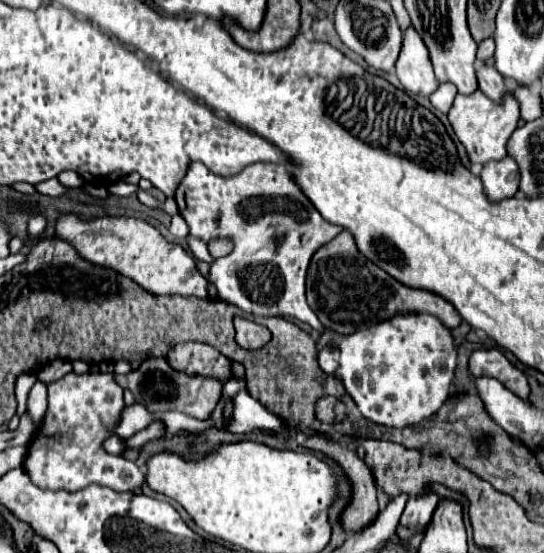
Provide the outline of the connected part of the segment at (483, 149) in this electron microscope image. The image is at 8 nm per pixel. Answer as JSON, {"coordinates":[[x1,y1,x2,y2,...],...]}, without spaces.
{"coordinates":[[481,89,473,91,471,95,457,93,451,109,449,109,449,121,459,137,459,141,465,145,471,163,487,163,487,161,499,161,507,155,507,141,511,133,519,125,519,101,513,97,511,91,507,91,501,99,501,103,491,101]]}

